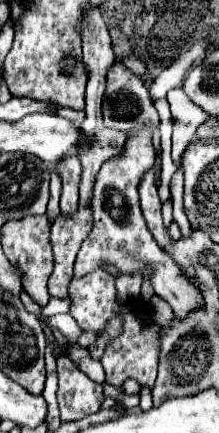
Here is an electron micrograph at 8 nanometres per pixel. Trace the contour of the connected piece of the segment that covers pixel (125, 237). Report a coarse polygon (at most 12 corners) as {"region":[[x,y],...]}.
{"region":[[151,134],[95,180],[91,236],[75,278],[113,264],[141,272],[183,318],[203,298],[163,252],[141,214]]}

